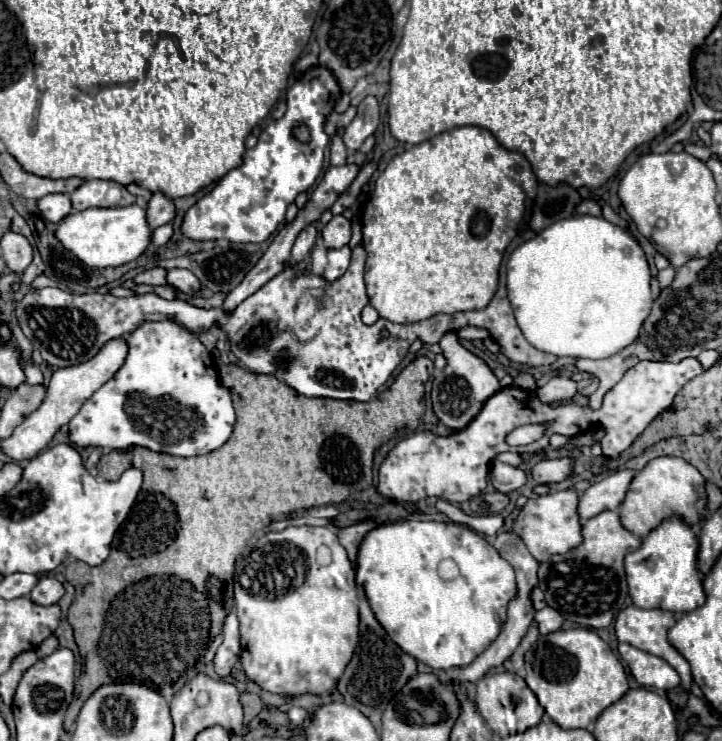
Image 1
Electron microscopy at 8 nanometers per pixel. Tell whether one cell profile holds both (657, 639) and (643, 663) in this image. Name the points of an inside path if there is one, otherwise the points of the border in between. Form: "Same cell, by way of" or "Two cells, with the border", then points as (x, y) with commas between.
Two cells, with the border (619, 641), (624, 641), (624, 643), (643, 650), (643, 652), (648, 652), (653, 654), (653, 656), (666, 660), (676, 671)

